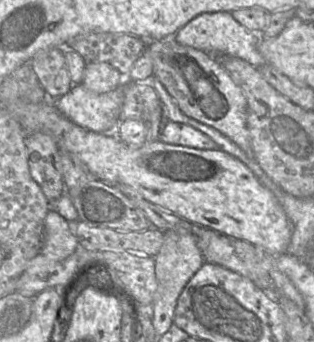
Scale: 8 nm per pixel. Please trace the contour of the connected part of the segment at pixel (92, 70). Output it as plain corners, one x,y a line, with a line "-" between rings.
107,63
88,64
84,69
81,85
88,90
104,94
123,85
126,76

